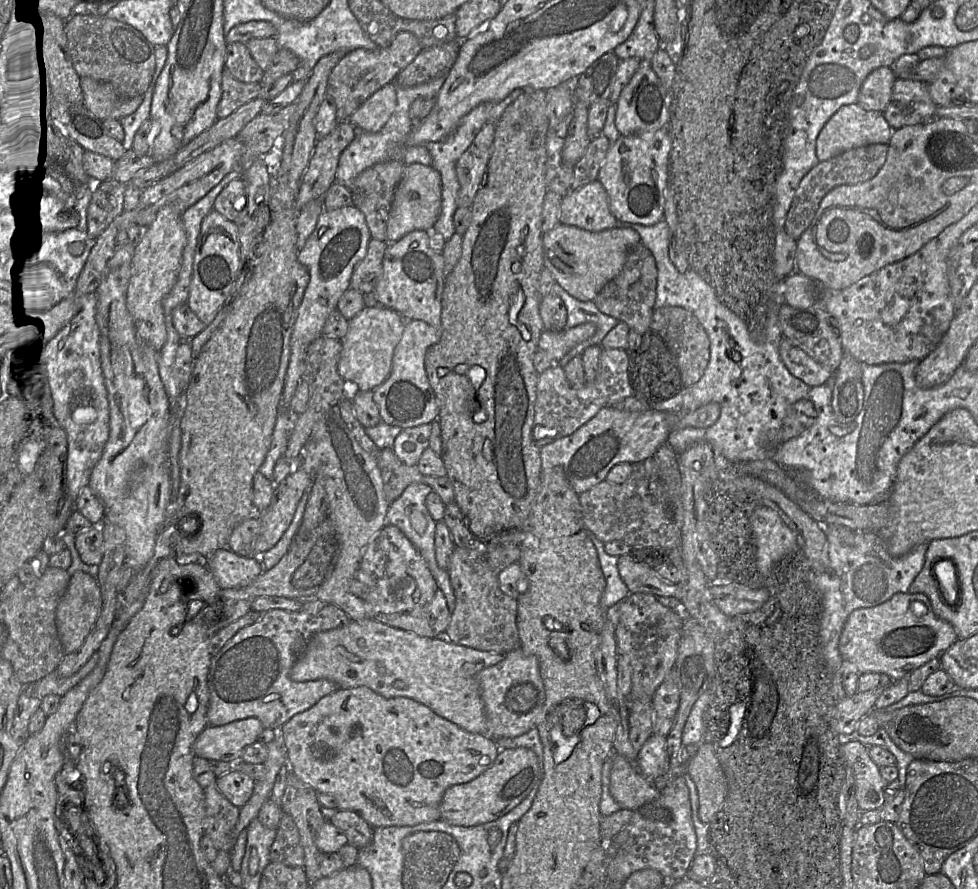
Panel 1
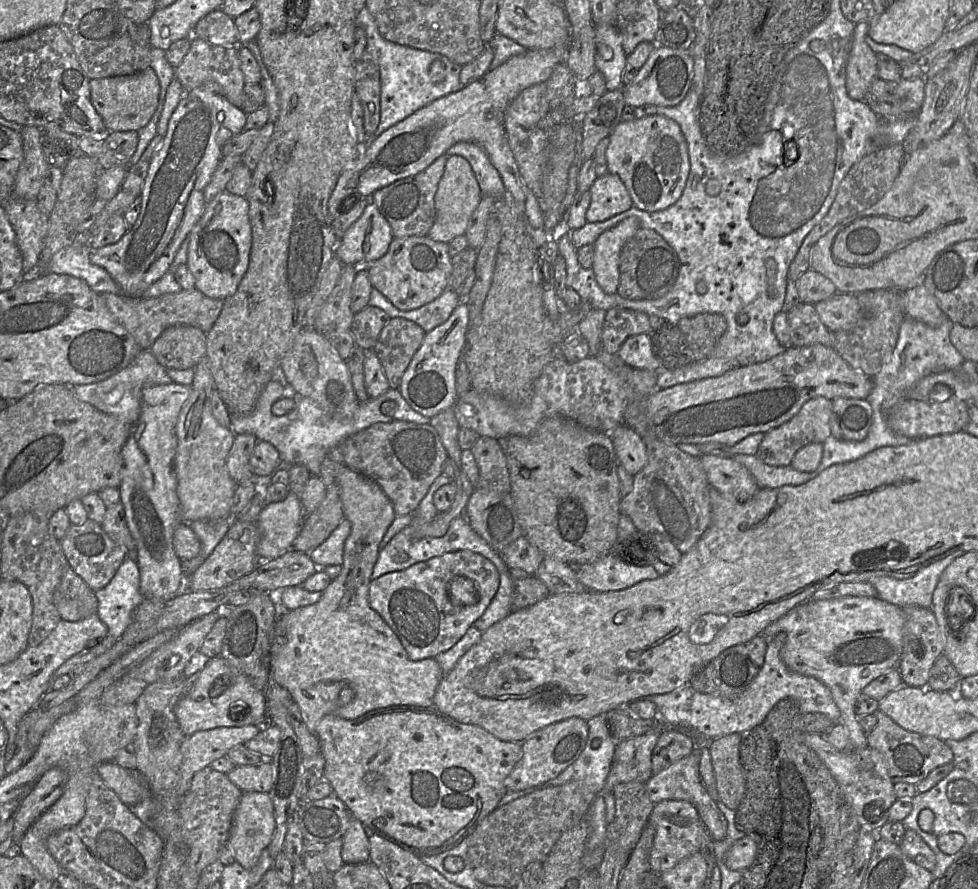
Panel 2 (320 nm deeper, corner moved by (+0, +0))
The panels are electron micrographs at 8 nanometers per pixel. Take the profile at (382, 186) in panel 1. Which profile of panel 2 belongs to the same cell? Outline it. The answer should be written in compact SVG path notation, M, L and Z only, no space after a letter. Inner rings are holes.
M445 153L439 156L423 171L399 179L377 190L371 197L383 217L389 223L394 237L425 236L433 226L436 217L434 197L438 183L448 159Z

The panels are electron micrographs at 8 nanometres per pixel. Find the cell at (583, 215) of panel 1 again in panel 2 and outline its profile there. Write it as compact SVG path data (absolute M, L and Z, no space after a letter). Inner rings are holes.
M606 173L589 189L591 201L586 211L587 222L601 222L627 211L633 206L630 194L616 174Z

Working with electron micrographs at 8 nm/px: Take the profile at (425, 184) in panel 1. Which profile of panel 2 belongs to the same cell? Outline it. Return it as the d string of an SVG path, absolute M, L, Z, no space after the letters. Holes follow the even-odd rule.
M461 156L448 157L434 197L435 222L427 236L434 241L448 243L455 237L465 234L469 219L482 196L470 163Z

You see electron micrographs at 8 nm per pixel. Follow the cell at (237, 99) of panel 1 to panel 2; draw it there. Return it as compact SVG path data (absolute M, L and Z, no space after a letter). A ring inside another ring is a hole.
M192 37L190 49L175 69L175 76L186 90L205 88L224 96L229 102L242 109L244 76L240 69L238 46L214 45Z

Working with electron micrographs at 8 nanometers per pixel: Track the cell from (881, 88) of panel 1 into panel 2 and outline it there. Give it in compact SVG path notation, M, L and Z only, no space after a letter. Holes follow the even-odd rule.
M859 22L855 25L853 42L846 66L846 90L848 96L863 101L871 83L878 77L877 54L866 42L869 24Z

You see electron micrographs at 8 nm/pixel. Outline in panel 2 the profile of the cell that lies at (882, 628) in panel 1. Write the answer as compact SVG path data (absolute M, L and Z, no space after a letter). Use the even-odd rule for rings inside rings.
M844 597L829 600L808 600L771 623L762 633L767 640L779 633L786 634L780 656L787 668L795 673L811 676L831 691L840 711L840 723L848 731L852 749L868 746L867 733L859 723L855 702L862 689L890 668L897 668L904 644L904 609L879 597Z

